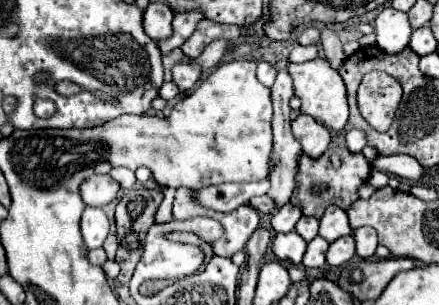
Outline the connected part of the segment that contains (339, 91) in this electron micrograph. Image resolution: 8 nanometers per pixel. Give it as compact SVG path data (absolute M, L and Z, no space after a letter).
M322 57L312 59L308 63L300 63L300 65L290 63L288 73L294 83L294 95L300 97L300 101L302 101L300 111L314 117L318 123L322 123L328 129L342 131L348 121L348 101L346 101L348 95L346 95L346 87L344 87L340 73L336 69L332 69L328 65L328 61Z

